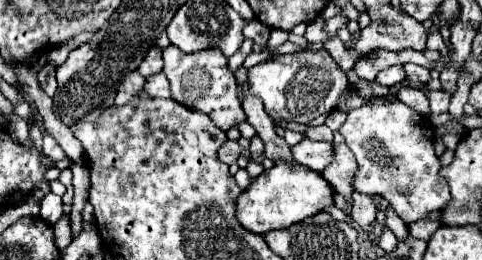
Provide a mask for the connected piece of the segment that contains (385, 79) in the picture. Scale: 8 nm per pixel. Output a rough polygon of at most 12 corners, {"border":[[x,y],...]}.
{"border":[[401,65],[377,75],[375,83],[391,87],[405,79]]}

